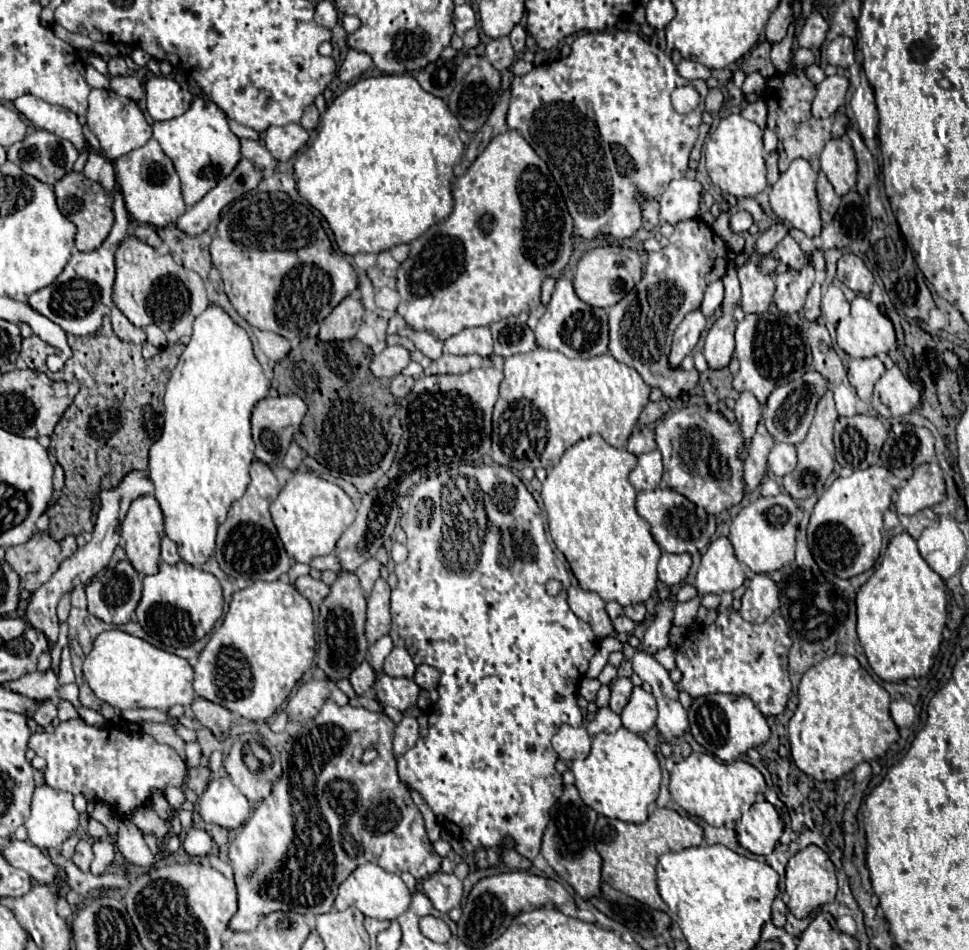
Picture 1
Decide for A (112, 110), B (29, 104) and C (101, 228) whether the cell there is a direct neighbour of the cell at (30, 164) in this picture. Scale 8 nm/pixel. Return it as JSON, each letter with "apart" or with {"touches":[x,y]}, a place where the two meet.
{"A":"apart","B":{"touches":[58,136]},"C":{"touches":[63,176]}}

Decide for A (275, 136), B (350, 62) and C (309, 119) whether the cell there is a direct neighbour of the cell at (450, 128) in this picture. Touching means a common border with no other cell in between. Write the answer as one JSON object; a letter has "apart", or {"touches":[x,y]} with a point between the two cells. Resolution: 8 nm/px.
{"A":{"touches":[302,149]},"B":{"touches":[354,80]},"C":{"touches":[318,123]}}

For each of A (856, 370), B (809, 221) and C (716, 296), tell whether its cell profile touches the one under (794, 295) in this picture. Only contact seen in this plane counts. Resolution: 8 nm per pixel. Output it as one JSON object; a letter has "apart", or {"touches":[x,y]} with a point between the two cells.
{"A":"apart","B":"apart","C":"apart"}

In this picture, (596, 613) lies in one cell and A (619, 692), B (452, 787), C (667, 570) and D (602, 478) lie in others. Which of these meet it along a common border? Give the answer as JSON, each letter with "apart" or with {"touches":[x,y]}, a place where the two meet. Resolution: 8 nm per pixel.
{"A":"apart","B":{"touches":[578,616]},"C":"apart","D":{"touches":[591,590]}}

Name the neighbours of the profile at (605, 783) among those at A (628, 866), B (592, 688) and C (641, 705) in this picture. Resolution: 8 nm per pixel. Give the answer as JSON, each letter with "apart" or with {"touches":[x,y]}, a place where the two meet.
{"A":{"touches":[626,821]},"B":"apart","C":{"touches":[631,731]}}

